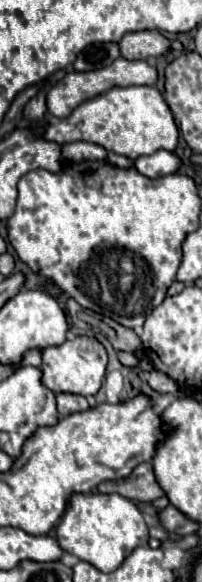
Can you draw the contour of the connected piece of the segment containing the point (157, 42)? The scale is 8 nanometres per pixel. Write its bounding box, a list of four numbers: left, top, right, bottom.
[118,30,182,60]

